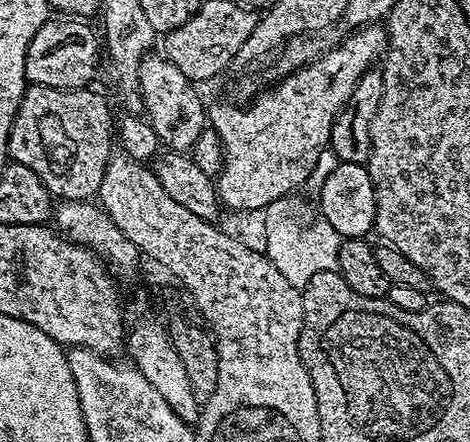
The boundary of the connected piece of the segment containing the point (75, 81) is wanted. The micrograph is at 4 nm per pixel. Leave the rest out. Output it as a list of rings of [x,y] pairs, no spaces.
[[[50,18],[34,34],[30,46],[26,50],[26,66],[24,79],[28,84],[41,84],[47,88],[88,88],[96,76],[96,67],[102,60],[102,44],[87,28],[80,18]]]

